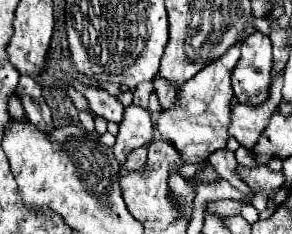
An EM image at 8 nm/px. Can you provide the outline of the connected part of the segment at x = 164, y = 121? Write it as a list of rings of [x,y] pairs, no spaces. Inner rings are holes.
[[[247,22],[247,26],[241,32],[241,38],[237,40],[237,44],[231,46],[221,58],[217,58],[217,62],[211,62],[209,66],[205,66],[205,70],[197,72],[189,82],[185,82],[181,86],[177,106],[173,106],[169,110],[163,110],[159,114],[157,130],[161,132],[161,136],[165,140],[173,142],[173,146],[177,148],[181,158],[185,158],[185,162],[207,160],[209,154],[227,146],[227,140],[229,140],[227,126],[229,126],[229,114],[231,114],[229,104],[231,104],[231,98],[233,98],[231,72],[233,72],[235,64],[241,58],[241,42],[251,32],[257,32],[257,28],[251,22]]]

